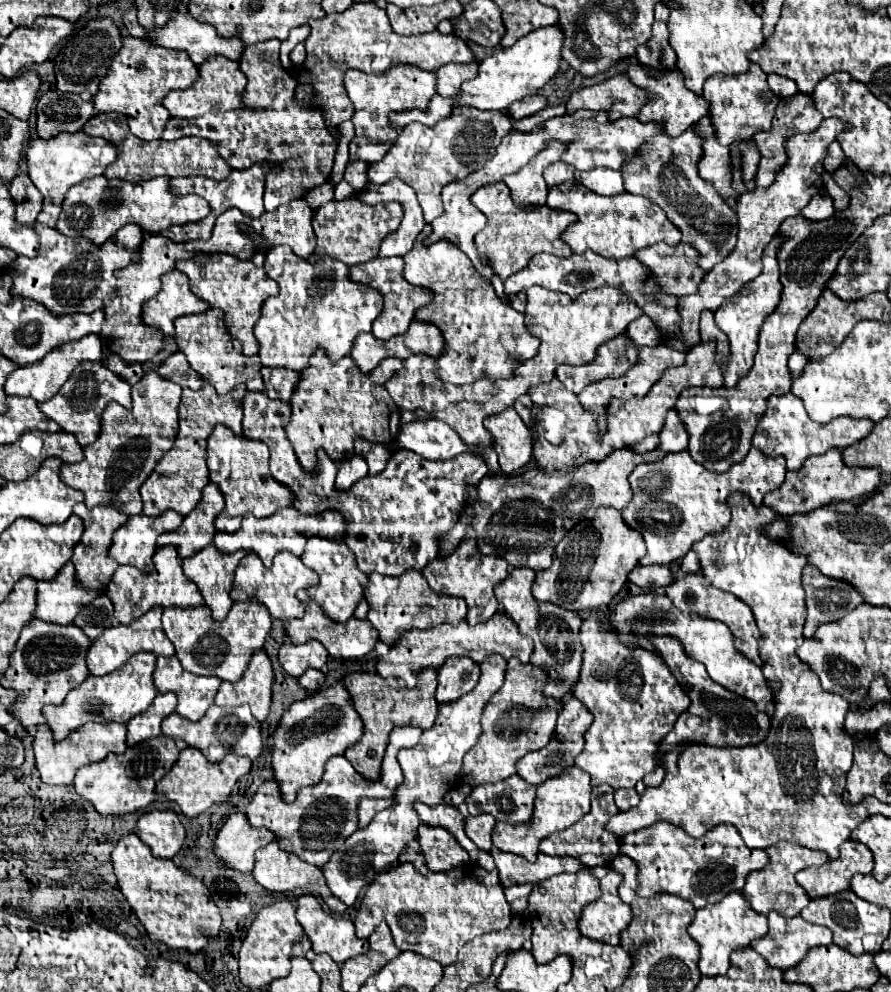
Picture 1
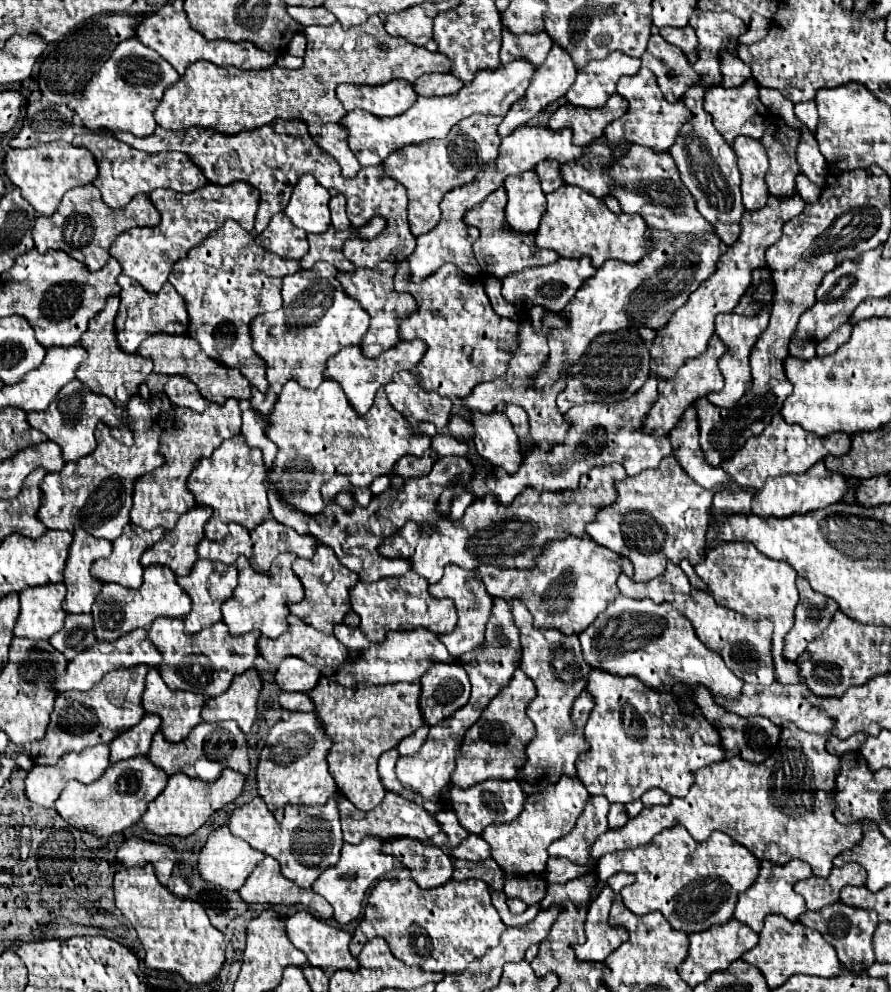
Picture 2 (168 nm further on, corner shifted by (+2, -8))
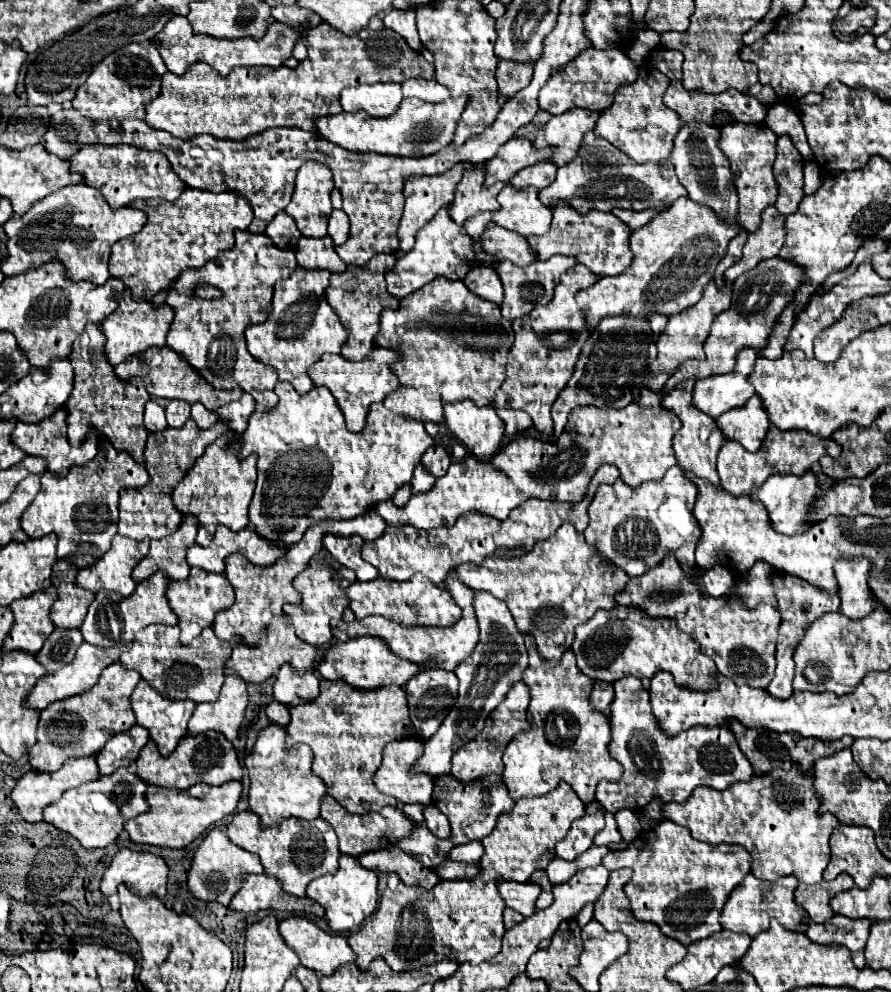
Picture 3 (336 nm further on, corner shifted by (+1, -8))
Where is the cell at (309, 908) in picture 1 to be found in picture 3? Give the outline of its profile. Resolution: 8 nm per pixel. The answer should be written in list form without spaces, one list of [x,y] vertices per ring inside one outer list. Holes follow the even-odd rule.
[[[303,917],[283,919],[279,935],[297,953],[303,967],[321,975],[335,973],[339,965],[355,961],[355,953],[349,949],[345,937],[325,933]]]

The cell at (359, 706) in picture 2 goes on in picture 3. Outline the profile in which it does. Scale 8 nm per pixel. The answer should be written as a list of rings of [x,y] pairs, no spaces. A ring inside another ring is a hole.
[[[321,679],[321,693],[315,701],[307,701],[303,707],[295,707],[297,715],[291,715],[291,721],[287,725],[287,739],[285,739],[285,747],[293,749],[297,743],[307,743],[313,753],[313,773],[323,779],[325,787],[327,787],[327,795],[331,795],[337,803],[341,803],[349,813],[371,813],[371,811],[379,811],[385,805],[397,807],[397,799],[389,797],[381,791],[377,791],[375,783],[373,783],[373,775],[381,765],[381,751],[389,741],[397,741],[397,739],[407,739],[411,735],[415,735],[415,729],[409,721],[409,709],[407,709],[407,697],[405,697],[405,689],[397,687],[397,685],[387,685],[383,689],[375,689],[375,691],[359,691],[359,689],[351,689],[351,685],[343,683],[343,681],[327,681]]]

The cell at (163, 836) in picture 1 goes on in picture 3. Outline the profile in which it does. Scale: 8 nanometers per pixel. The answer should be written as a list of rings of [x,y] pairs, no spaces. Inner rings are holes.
[[[121,849],[111,865],[107,867],[101,893],[103,897],[111,897],[117,893],[117,887],[123,883],[127,889],[139,897],[165,897],[167,885],[167,865],[161,857],[151,853],[135,853],[131,849]]]

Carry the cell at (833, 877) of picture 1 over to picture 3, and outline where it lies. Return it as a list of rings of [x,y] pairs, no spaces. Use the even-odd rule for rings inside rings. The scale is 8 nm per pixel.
[[[813,885],[813,887],[797,887],[795,889],[795,903],[799,903],[815,923],[825,923],[833,913],[829,907],[829,887],[827,885]]]

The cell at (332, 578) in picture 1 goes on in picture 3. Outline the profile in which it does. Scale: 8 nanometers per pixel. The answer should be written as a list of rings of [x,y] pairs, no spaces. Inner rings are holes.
[[[321,549],[321,553],[317,553],[311,559],[311,565],[301,575],[297,575],[295,581],[293,581],[293,587],[303,597],[301,605],[285,605],[283,607],[283,613],[289,615],[289,619],[291,619],[295,635],[301,641],[305,641],[305,643],[309,643],[313,647],[321,647],[321,645],[325,645],[325,643],[329,643],[333,639],[329,621],[333,617],[341,619],[343,611],[347,609],[347,593],[339,585],[339,571],[341,571],[341,565],[325,549]]]

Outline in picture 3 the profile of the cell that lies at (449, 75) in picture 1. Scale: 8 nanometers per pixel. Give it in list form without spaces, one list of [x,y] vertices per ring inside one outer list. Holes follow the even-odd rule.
[[[407,79],[401,83],[403,89],[403,97],[417,97],[429,103],[439,103],[449,99],[449,89],[443,87],[441,83],[437,83],[435,79],[427,81],[427,79]]]

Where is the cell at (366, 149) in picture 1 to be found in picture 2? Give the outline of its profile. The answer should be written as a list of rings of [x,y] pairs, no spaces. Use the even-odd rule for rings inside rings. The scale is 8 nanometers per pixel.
[[[516,59],[508,65],[500,65],[496,69],[484,69],[476,73],[470,85],[464,85],[462,91],[450,97],[418,97],[418,101],[406,113],[402,113],[402,117],[380,119],[362,109],[350,111],[342,119],[342,125],[348,129],[348,137],[350,137],[348,145],[362,167],[380,165],[392,151],[404,145],[422,143],[428,139],[444,139],[458,121],[474,113],[504,117],[510,111],[510,105],[514,105],[524,97],[534,73],[536,73],[536,65],[524,59]]]

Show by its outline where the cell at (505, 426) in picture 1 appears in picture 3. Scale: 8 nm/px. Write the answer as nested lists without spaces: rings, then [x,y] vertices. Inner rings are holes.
[[[461,401],[453,405],[443,405],[447,429],[481,461],[491,461],[491,457],[501,449],[503,441],[503,421],[497,417],[493,407],[477,407],[471,401]]]

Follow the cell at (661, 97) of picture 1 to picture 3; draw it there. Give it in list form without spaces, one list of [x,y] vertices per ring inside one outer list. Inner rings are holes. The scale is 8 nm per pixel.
[[[649,63],[639,67],[637,81],[615,91],[615,101],[609,109],[605,109],[595,125],[595,135],[613,143],[619,151],[631,157],[637,163],[661,163],[669,159],[673,149],[673,139],[679,133],[679,115],[671,113],[663,105],[663,93],[669,87],[669,77],[659,73]]]

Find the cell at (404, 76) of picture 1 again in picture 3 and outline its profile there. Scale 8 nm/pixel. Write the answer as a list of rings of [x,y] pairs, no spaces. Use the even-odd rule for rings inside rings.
[[[375,83],[347,87],[341,93],[341,107],[347,113],[365,111],[371,117],[387,117],[399,107],[401,85],[399,83]]]

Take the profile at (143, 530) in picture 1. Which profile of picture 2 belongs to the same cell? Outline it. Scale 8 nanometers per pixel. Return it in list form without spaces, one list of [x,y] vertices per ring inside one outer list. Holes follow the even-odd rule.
[[[128,523],[126,527],[124,527],[124,531],[122,531],[122,535],[118,537],[118,541],[114,541],[112,543],[112,555],[110,557],[106,557],[106,559],[98,559],[98,561],[94,561],[94,565],[92,565],[92,573],[94,573],[94,577],[98,577],[98,579],[102,579],[102,581],[106,581],[106,583],[120,583],[120,585],[126,585],[126,587],[140,587],[142,585],[142,571],[144,571],[144,567],[140,565],[140,557],[142,557],[142,553],[148,549],[148,547],[152,547],[156,541],[160,541],[164,535],[166,535],[166,531],[164,529],[152,529],[152,531],[144,531],[144,529],[138,529],[138,527],[134,527],[136,531],[138,531],[138,541],[134,539],[132,541],[132,525]]]

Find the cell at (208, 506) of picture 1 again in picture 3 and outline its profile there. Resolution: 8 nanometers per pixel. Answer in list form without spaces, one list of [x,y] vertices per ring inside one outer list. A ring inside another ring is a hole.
[[[183,517],[179,529],[171,537],[165,537],[163,541],[151,541],[151,551],[133,569],[133,579],[141,583],[157,571],[163,571],[169,579],[187,579],[189,565],[185,561],[185,553],[195,543],[197,527],[197,517]]]

